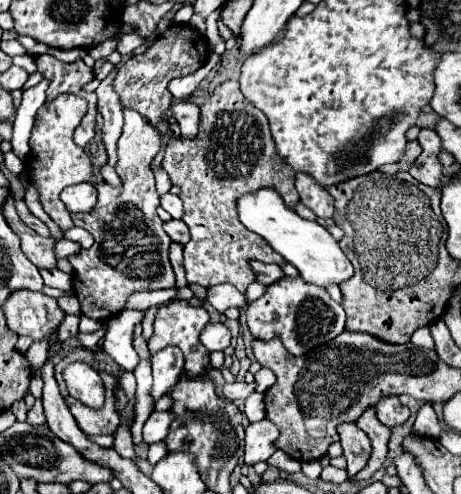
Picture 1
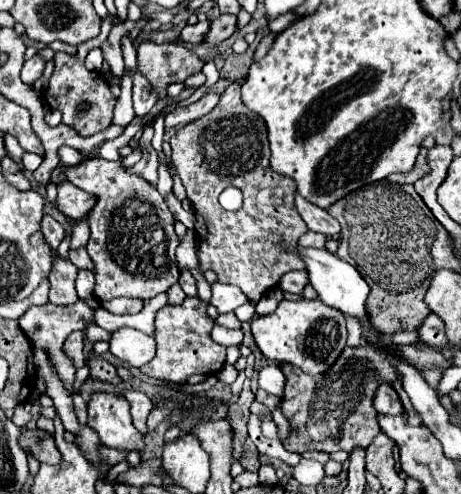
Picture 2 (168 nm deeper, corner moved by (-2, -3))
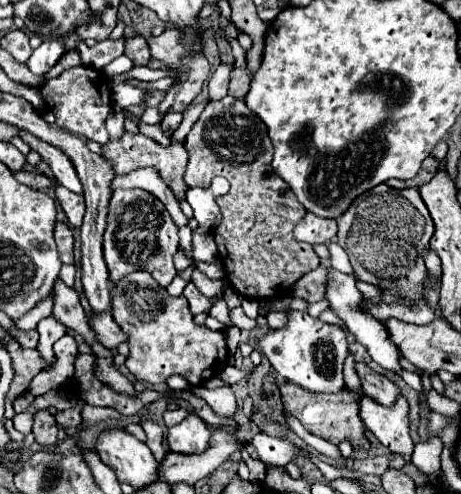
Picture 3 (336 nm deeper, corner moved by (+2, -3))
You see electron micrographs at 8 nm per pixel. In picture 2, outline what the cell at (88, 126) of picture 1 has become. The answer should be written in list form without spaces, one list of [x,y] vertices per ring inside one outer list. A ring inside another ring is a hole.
[[[96,36],[88,42],[84,42],[82,46],[78,46],[78,52],[74,56],[68,56],[64,52],[58,52],[54,56],[54,72],[50,78],[50,86],[48,86],[48,98],[54,100],[56,110],[62,112],[62,124],[70,124],[80,136],[92,136],[96,132],[106,130],[112,124],[112,110],[116,104],[116,98],[110,94],[110,86],[108,82],[102,78],[100,72],[90,72],[84,66],[84,58],[92,48],[98,48],[102,44],[102,38]],[[80,102],[90,102],[92,108],[86,112],[86,116],[76,116],[76,106]]]

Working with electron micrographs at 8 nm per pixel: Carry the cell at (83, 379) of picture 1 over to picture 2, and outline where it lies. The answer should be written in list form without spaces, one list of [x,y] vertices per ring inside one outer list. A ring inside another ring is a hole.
[[[92,392],[88,402],[88,426],[98,432],[100,442],[110,448],[142,452],[144,438],[132,426],[130,404],[124,396]]]

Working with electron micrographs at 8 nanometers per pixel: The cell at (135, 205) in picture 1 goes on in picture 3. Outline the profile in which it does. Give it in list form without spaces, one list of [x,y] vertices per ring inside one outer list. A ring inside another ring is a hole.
[[[114,190],[112,192],[112,200],[110,200],[110,214],[108,214],[108,228],[104,234],[104,260],[108,264],[110,270],[110,280],[120,280],[120,276],[126,276],[128,272],[136,272],[136,270],[146,270],[152,272],[152,276],[158,280],[160,286],[168,286],[172,282],[172,278],[176,276],[176,268],[174,268],[174,254],[180,246],[178,240],[178,226],[172,222],[168,210],[164,208],[164,204],[152,196],[146,190]]]

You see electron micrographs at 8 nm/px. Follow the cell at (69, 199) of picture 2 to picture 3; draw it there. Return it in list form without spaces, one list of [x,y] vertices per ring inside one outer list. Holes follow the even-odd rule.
[[[58,186],[58,188],[56,188],[56,198],[58,198],[62,210],[64,210],[66,216],[68,216],[70,226],[80,228],[82,218],[84,218],[84,198],[82,198],[80,194],[70,192],[70,190],[64,188],[64,186]]]

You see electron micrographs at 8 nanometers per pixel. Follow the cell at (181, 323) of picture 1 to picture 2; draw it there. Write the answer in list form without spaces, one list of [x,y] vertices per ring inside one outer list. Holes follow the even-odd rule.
[[[186,298],[180,306],[164,306],[156,314],[156,356],[142,368],[146,376],[184,384],[192,374],[214,374],[224,366],[226,348],[214,344],[210,330],[214,320],[206,314],[206,302],[200,298]]]

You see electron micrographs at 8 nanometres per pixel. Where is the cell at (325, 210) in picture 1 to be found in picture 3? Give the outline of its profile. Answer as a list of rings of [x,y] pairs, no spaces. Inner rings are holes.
[[[310,212],[294,228],[294,238],[306,244],[326,244],[334,236],[336,236],[336,220],[324,220]]]

